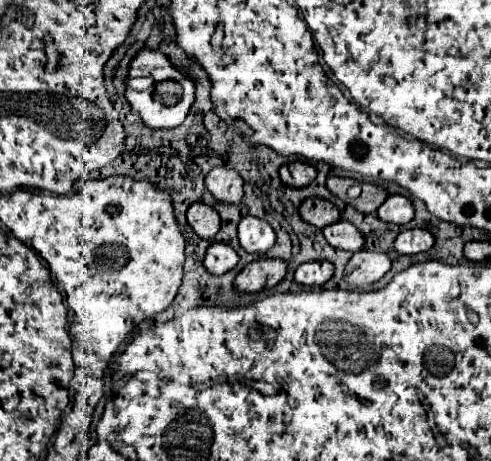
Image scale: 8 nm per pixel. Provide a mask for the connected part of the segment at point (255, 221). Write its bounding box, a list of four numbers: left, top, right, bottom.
[238,215,276,255]

